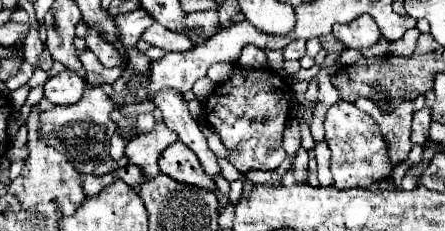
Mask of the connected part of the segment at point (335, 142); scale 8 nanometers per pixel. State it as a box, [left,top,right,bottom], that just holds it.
[326,101,392,191]

